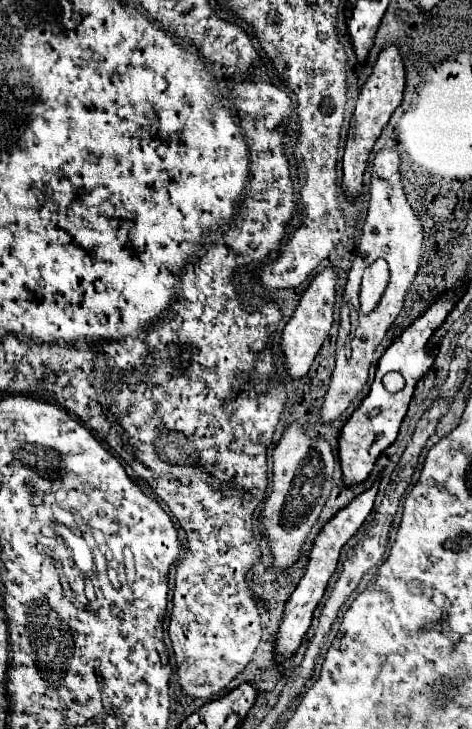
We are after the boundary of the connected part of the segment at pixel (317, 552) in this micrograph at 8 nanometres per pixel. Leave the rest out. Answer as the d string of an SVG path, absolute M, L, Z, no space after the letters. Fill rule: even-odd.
M380 475L376 477L374 485L370 489L366 489L364 493L360 493L358 497L354 497L350 501L350 505L346 505L344 509L340 509L330 521L328 525L324 525L322 533L314 539L314 547L312 547L312 553L310 553L310 561L308 561L308 569L302 577L302 581L298 583L296 591L290 595L288 603L286 603L286 611L284 611L284 619L282 619L282 625L280 625L280 631L278 631L278 639L276 639L276 645L278 645L278 661L282 661L284 657L292 657L294 651L298 649L298 645L302 643L308 627L310 627L310 621L312 621L312 613L316 609L316 605L320 603L322 595L324 595L324 589L326 589L326 583L328 579L332 577L334 569L336 569L336 563L338 563L338 555L340 555L340 549L348 543L348 539L360 529L360 525L366 521L368 513L372 511L374 507L374 499L376 499L376 493L378 493L378 483L380 483Z

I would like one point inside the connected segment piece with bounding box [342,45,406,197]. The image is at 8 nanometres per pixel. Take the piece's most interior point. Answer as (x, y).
(381, 94)

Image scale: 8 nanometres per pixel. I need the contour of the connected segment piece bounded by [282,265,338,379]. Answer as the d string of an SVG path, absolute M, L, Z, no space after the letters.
M328 265L324 271L320 271L310 285L304 289L302 299L292 315L292 319L288 321L288 325L282 331L282 349L284 349L284 357L286 357L286 369L288 373L298 379L302 375L308 373L316 353L320 351L324 339L328 337L328 331L332 327L332 309L334 309L334 285L338 279L338 271L336 267Z

